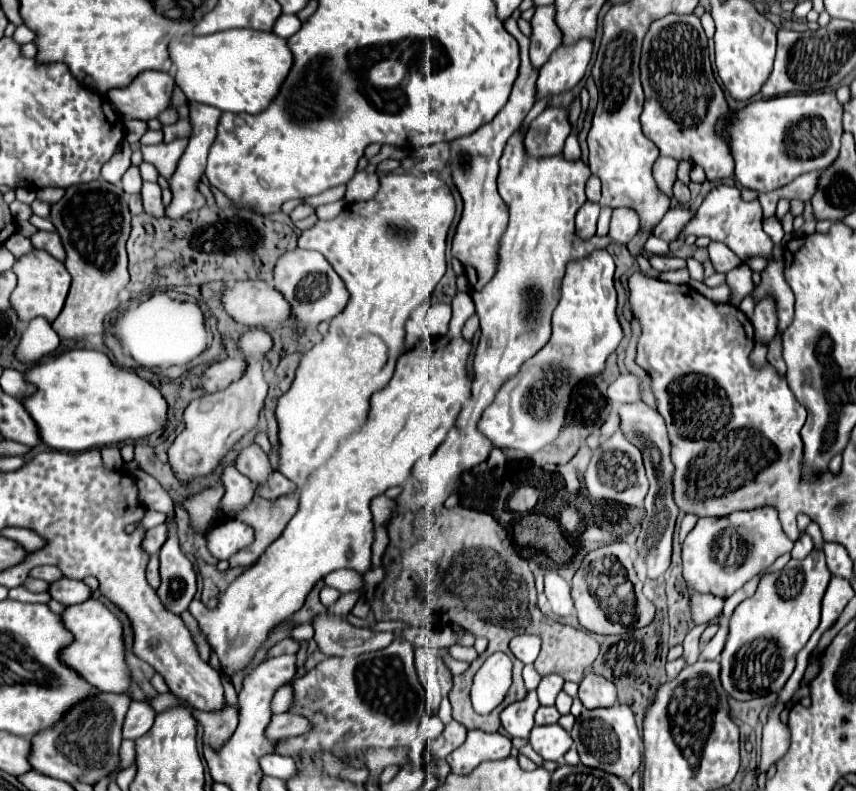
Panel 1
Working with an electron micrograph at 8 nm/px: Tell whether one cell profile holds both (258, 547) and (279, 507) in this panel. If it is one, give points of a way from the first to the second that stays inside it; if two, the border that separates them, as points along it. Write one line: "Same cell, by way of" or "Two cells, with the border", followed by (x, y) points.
Same cell, by way of (268, 527)

